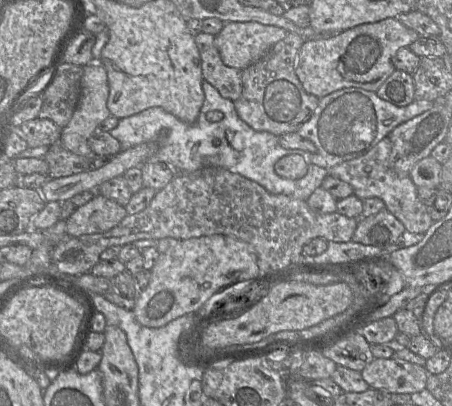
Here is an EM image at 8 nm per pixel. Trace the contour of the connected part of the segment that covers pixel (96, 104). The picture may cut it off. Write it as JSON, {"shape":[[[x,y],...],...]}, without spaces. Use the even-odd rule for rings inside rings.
{"shape":[[[88,64],[83,67],[83,75],[81,78],[81,93],[78,105],[72,115],[69,123],[61,129],[59,143],[66,148],[68,151],[86,157],[87,159],[91,159],[91,168],[92,168],[92,159],[94,158],[94,154],[88,144],[88,140],[90,136],[97,129],[98,125],[103,122],[105,119],[111,116],[108,108],[107,108],[107,100],[109,96],[109,85],[108,85],[108,77],[107,72],[103,65],[91,65]]]}

